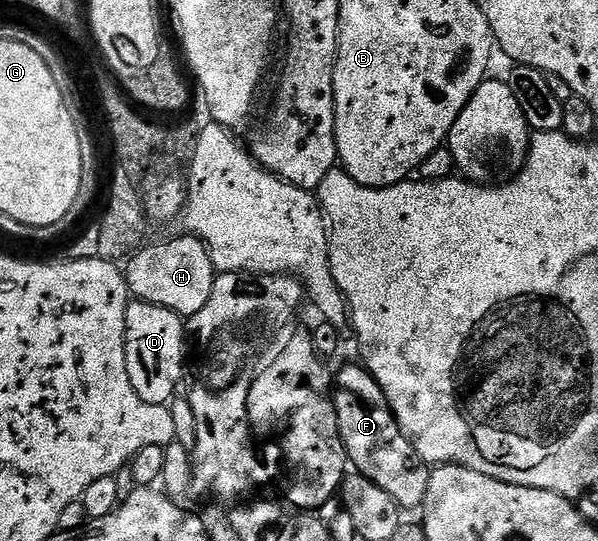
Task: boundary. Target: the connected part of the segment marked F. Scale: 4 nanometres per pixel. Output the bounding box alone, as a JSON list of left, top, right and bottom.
[334,367,430,509]

